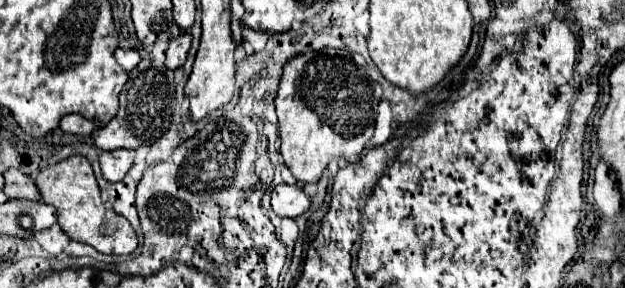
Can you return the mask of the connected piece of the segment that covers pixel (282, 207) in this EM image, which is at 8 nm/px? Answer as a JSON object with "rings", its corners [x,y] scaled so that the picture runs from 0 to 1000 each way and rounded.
{"rings":[[[442,642],[435,656],[435,726],[445,753],[480,753],[496,719],[496,691],[477,642]]]}

